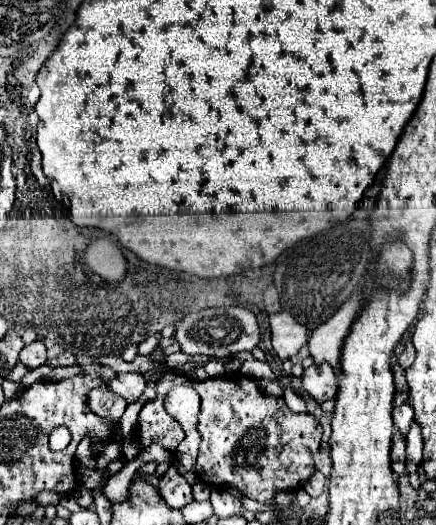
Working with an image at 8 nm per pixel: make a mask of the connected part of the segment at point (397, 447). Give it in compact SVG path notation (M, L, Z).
M395 435L395 437L393 437L391 465L393 465L395 477L399 477L401 473L405 473L405 467L407 467L407 461L405 461L405 439L403 439L401 435Z

